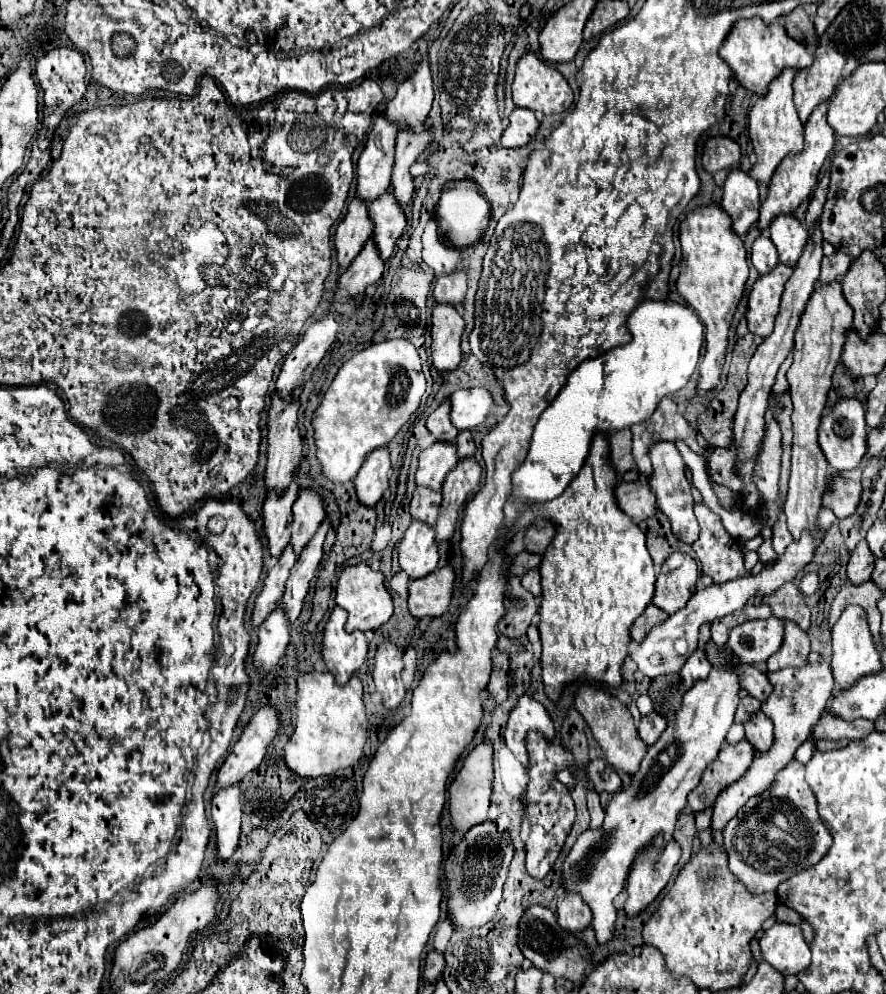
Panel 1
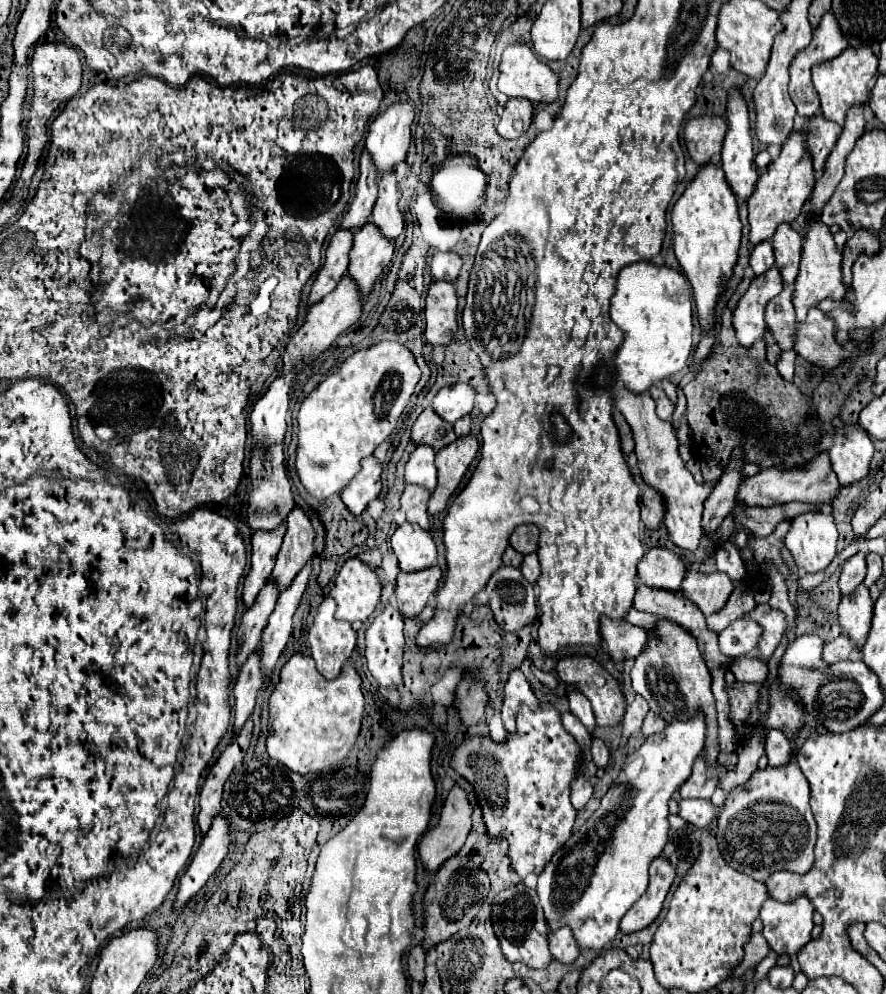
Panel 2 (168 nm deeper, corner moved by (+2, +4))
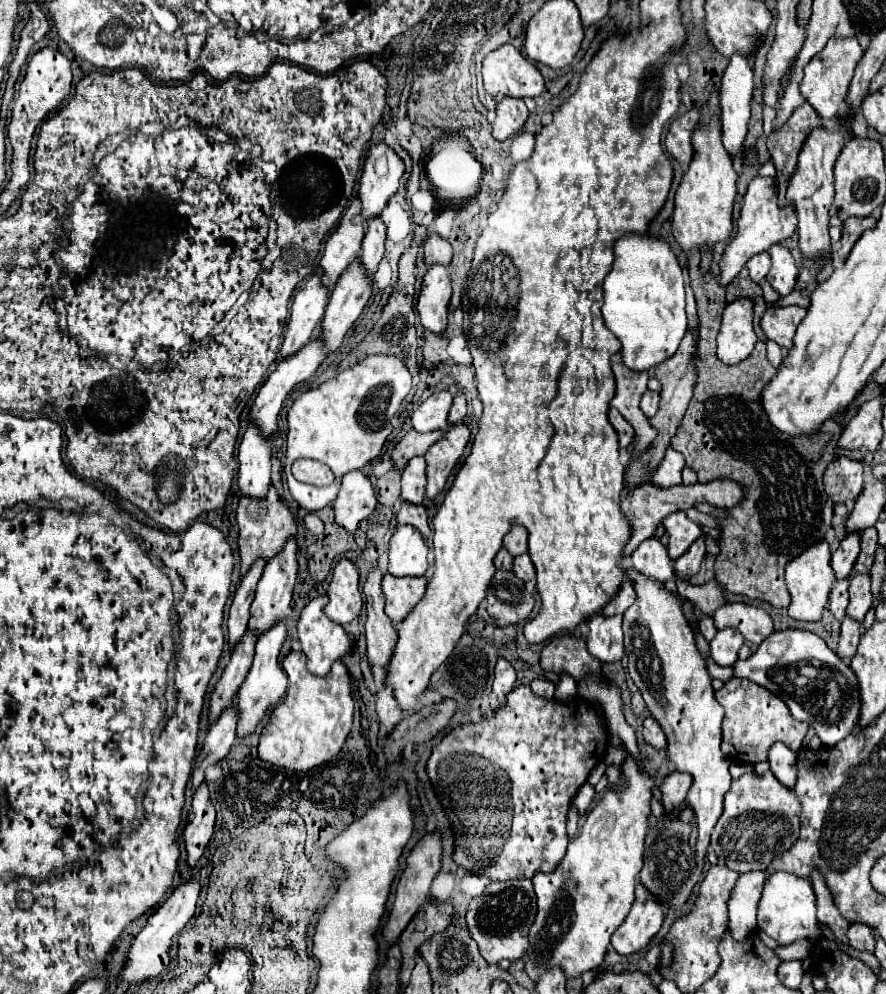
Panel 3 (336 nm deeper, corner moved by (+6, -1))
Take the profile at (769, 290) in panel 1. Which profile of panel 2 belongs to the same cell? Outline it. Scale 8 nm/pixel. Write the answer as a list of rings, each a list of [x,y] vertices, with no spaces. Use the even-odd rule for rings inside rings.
[[[777,267],[755,277],[747,293],[739,299],[733,311],[733,329],[741,347],[749,349],[765,333],[765,305],[769,299],[779,295],[783,281]]]

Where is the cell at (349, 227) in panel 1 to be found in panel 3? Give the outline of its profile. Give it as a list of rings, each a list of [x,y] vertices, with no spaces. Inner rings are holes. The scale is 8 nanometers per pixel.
[[[313,274],[299,288],[299,292],[293,298],[287,334],[281,344],[283,358],[295,354],[301,346],[305,346],[313,338],[313,332],[317,330],[321,318],[325,316],[329,294],[331,290],[321,290],[321,282],[317,282],[317,274]]]

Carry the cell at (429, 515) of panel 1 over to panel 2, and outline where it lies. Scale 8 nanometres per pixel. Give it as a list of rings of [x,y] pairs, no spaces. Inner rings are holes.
[[[407,485],[401,495],[401,509],[407,513],[409,523],[417,523],[423,529],[429,529],[429,513],[427,513],[427,501],[431,493],[427,489],[421,489],[419,485]]]

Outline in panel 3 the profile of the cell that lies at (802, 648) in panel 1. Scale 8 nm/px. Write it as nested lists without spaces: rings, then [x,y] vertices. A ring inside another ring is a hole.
[[[743,602],[727,604],[719,610],[715,610],[713,620],[715,620],[717,630],[733,626],[751,644],[761,644],[769,634],[775,632],[773,620],[763,608],[755,608],[755,606],[749,606]]]

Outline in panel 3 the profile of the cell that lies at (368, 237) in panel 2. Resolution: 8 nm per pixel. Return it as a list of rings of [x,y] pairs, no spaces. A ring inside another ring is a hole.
[[[357,258],[357,262],[353,262],[353,266],[345,270],[345,274],[341,274],[341,282],[337,282],[337,286],[333,288],[329,306],[325,310],[321,328],[329,352],[339,348],[343,336],[359,318],[371,292],[373,292],[373,278],[365,274],[365,268]]]

